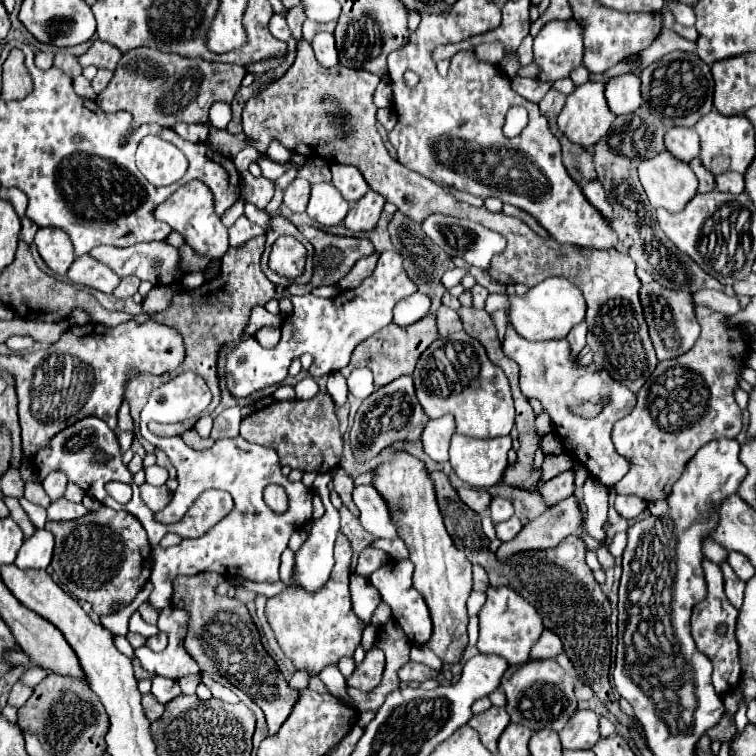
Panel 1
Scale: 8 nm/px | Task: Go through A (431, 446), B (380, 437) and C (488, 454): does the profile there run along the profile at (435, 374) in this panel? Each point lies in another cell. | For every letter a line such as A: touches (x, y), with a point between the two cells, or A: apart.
A: touches (445, 415)
B: touches (418, 398)
C: touches (480, 438)

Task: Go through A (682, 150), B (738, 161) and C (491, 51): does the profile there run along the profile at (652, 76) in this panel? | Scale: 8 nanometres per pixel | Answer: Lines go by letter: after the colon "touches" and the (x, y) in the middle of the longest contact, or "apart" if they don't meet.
A: touches (680, 126)
B: touches (702, 116)
C: apart

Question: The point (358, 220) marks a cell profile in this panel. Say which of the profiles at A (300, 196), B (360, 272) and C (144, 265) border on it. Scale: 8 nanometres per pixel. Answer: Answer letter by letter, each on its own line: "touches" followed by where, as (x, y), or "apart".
A: apart
B: apart
C: apart

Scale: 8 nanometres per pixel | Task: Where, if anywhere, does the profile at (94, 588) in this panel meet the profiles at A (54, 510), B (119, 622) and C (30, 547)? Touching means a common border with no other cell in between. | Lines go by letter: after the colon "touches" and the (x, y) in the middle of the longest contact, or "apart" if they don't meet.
A: touches (67, 520)
B: touches (129, 603)
C: touches (54, 542)

